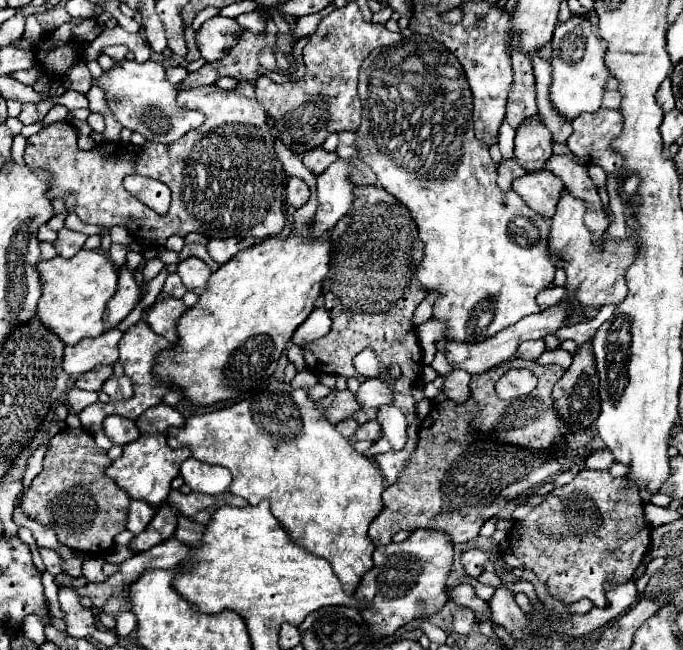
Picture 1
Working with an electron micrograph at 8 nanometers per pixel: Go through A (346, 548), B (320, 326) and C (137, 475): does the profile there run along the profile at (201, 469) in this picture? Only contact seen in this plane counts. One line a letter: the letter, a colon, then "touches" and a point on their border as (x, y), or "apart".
A: touches (216, 464)
B: apart
C: touches (182, 463)

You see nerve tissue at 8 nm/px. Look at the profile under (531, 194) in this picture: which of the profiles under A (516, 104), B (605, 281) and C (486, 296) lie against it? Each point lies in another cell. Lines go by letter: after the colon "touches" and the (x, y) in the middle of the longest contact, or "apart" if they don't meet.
A: apart
B: touches (557, 204)
C: touches (529, 206)

